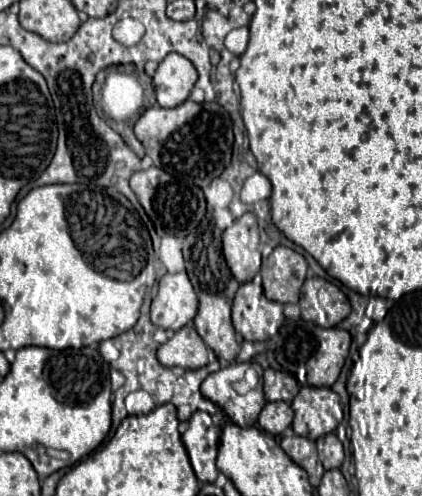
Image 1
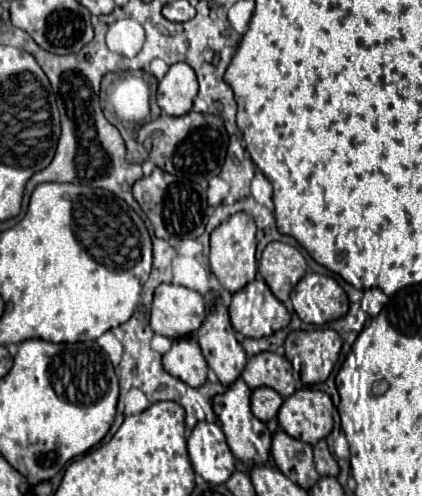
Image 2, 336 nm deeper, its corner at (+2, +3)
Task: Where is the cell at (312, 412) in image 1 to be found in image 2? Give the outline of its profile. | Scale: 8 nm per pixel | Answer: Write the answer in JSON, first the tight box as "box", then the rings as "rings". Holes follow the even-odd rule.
{"box":[277,388,333,444],"rings":[[[301,388],[283,402],[277,418],[289,436],[317,444],[333,430],[333,402],[321,390]]]}

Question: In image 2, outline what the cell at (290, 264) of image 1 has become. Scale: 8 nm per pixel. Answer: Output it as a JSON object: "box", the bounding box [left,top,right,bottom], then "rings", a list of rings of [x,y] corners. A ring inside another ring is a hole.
{"box":[259,242,307,302],"rings":[[[283,242],[267,244],[259,260],[259,272],[263,280],[281,302],[289,298],[291,290],[301,280],[305,270],[307,262],[303,254],[297,248]]]}

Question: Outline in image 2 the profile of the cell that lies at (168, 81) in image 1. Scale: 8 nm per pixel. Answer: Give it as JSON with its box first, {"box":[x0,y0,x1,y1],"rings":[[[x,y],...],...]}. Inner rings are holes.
{"box":[157,62,197,116],"rings":[[[187,62],[169,66],[167,74],[159,80],[157,104],[169,116],[183,116],[191,110],[197,94],[197,76]]]}

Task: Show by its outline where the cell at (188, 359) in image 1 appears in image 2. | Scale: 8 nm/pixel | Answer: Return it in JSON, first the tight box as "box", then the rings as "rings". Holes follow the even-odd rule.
{"box":[163,336,209,388],"rings":[[[193,336],[173,340],[171,350],[163,354],[163,368],[193,388],[205,384],[209,370],[201,348]]]}

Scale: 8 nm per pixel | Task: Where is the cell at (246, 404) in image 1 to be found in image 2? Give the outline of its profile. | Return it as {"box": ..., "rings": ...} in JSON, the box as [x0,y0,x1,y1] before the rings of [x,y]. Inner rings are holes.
{"box":[213,378,271,466],"rings":[[[237,378],[223,394],[217,394],[213,398],[213,410],[215,410],[215,416],[221,422],[221,428],[225,432],[225,438],[227,438],[229,448],[235,454],[235,458],[241,460],[247,466],[267,464],[269,448],[271,448],[271,432],[267,430],[267,426],[259,418],[253,416],[253,412],[251,412],[251,390],[249,390],[249,386],[245,386],[243,378]]]}

